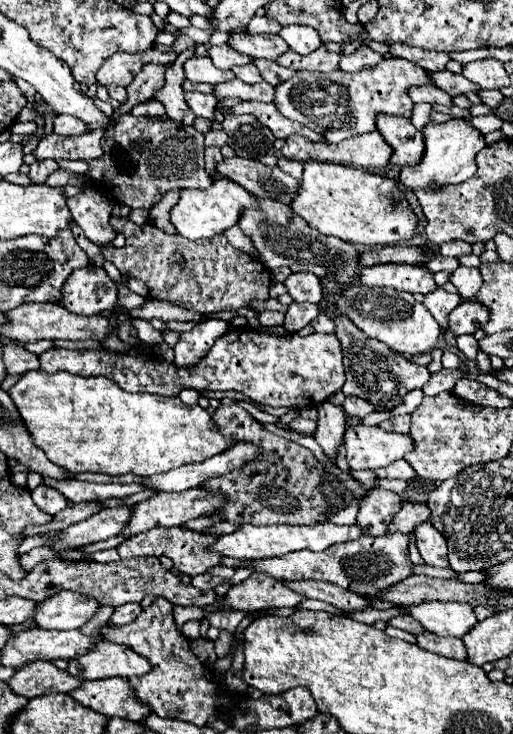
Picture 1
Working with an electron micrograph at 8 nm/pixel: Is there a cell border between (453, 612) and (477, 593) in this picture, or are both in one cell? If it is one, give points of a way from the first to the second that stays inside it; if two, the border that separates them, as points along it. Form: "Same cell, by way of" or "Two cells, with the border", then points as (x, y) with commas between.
Two cells, with the border (398, 605), (420, 604), (425, 602), (425, 600), (442, 600), (470, 604), (474, 607)

